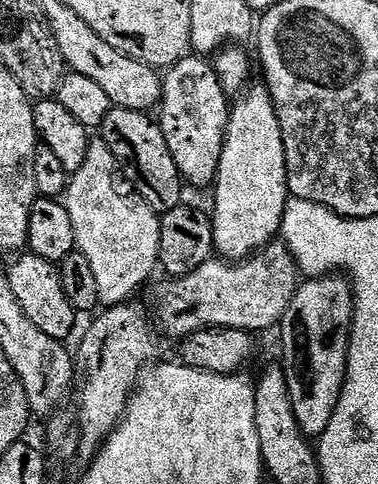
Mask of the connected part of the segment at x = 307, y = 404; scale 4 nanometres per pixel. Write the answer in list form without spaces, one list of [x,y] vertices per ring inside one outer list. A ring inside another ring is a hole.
[[[329,275],[308,279],[303,283],[308,286],[308,289],[302,284],[297,288],[287,316],[282,322],[284,357],[288,360],[286,372],[290,399],[294,403],[294,415],[305,437],[319,439],[326,431],[326,427],[330,427],[330,419],[334,419],[334,411],[344,391],[344,380],[348,376],[348,345],[352,342],[352,318],[356,316],[356,303],[354,290],[343,276]]]

